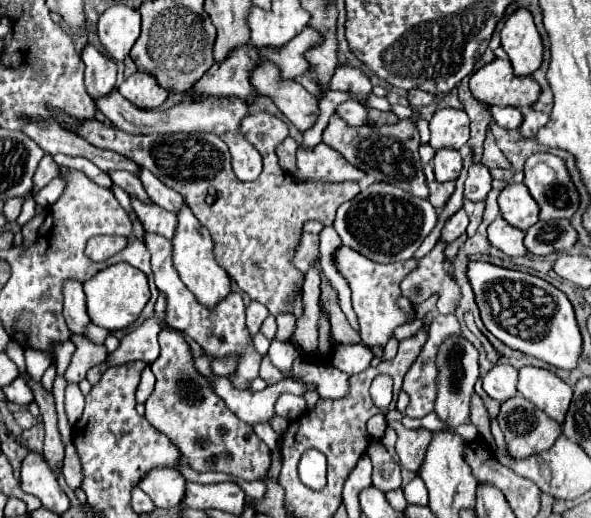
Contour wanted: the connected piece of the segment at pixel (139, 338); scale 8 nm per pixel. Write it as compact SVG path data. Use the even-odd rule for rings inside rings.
M159 293L157 297L157 303L155 303L155 311L153 315L143 323L139 325L135 331L127 333L123 339L121 339L121 345L119 349L115 349L105 365L97 365L89 371L89 383L95 385L101 377L101 373L105 371L105 367L111 367L111 365L123 365L123 363L129 363L129 361L145 361L145 363L153 363L157 357L159 357L159 343L157 343L157 335L165 323L165 309L167 309L167 297L163 297Z

